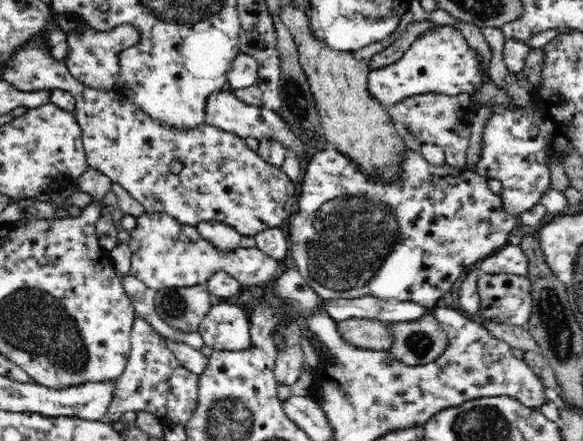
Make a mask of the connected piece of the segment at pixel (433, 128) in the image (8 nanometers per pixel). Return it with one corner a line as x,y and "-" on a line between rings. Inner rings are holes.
420,93
386,109
400,137
409,131
421,144
434,144
445,153
445,163
457,168
466,167
466,151
471,135
471,118
467,109
472,103
471,94

